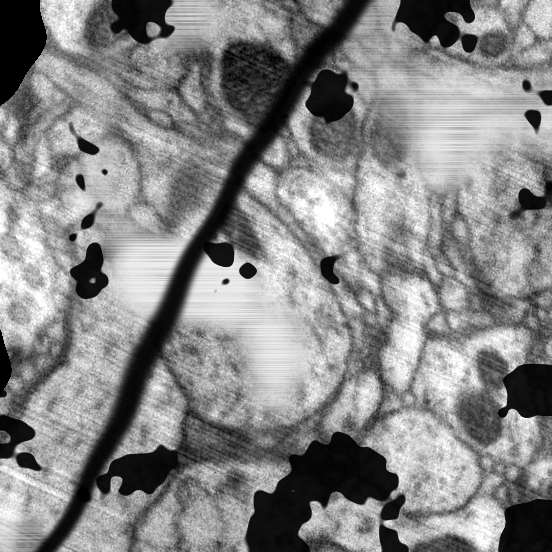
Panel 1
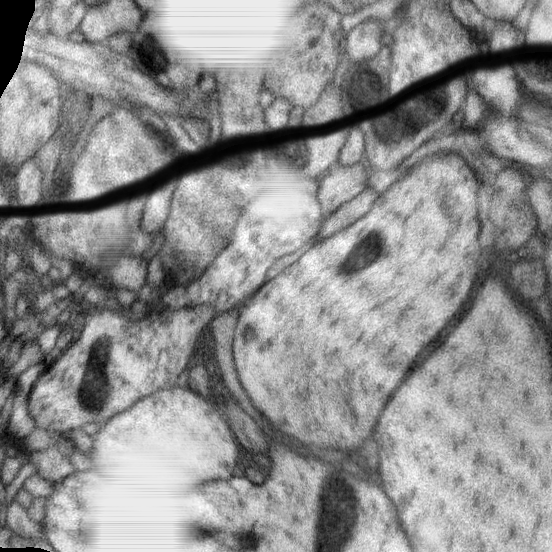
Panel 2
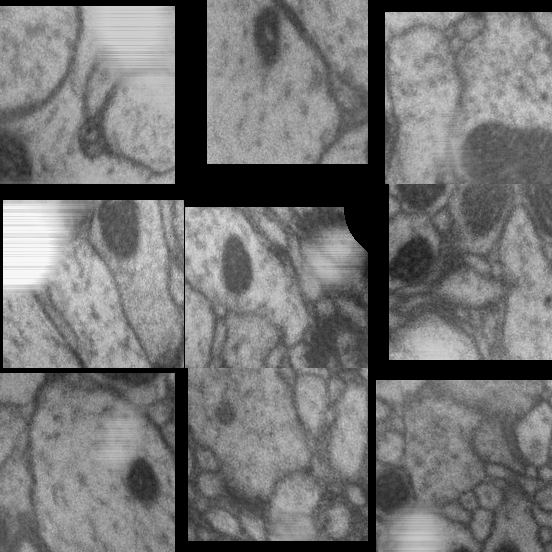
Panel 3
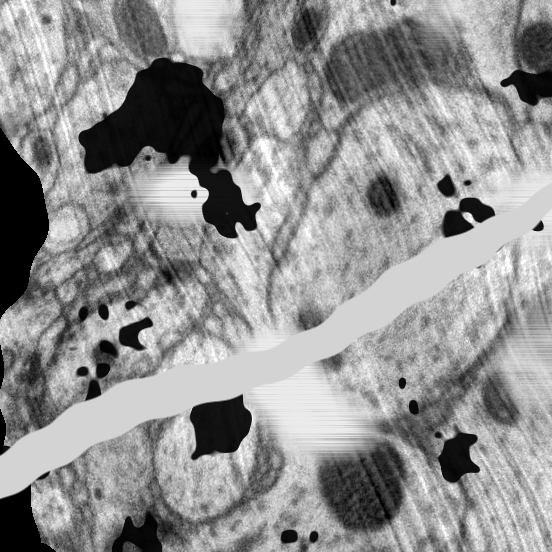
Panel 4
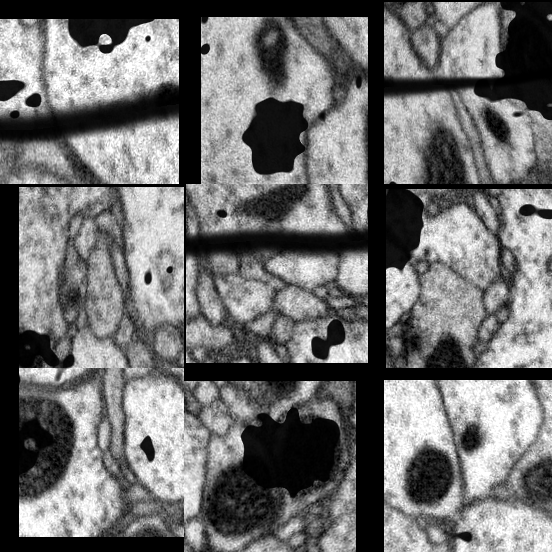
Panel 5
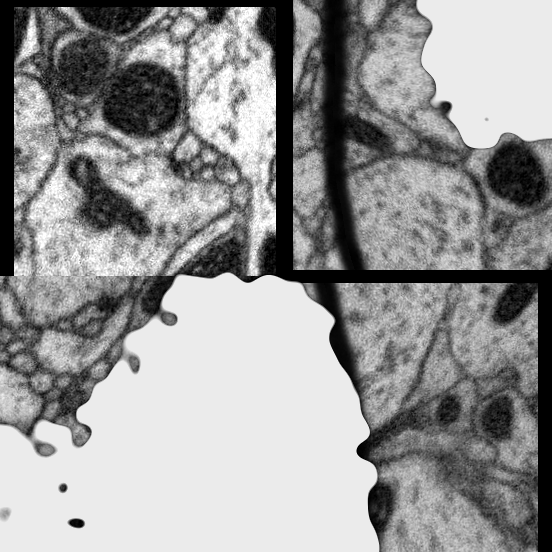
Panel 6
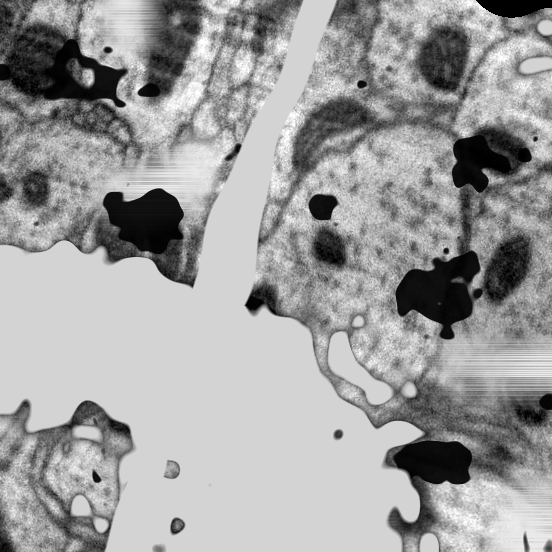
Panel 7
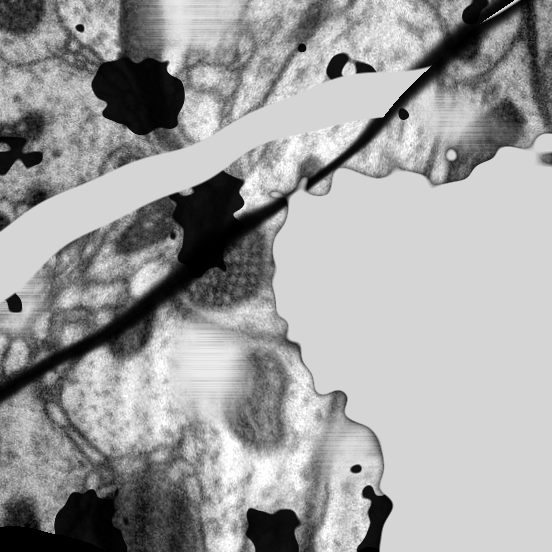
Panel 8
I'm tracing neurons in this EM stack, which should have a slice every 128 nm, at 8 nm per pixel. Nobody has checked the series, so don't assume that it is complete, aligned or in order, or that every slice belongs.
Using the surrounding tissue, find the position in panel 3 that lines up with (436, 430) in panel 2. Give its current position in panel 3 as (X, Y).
(276, 85)

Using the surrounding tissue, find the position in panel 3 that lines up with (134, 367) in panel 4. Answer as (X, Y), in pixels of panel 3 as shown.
(218, 284)

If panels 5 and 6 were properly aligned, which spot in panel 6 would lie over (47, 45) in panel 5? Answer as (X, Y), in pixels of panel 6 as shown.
(481, 244)

